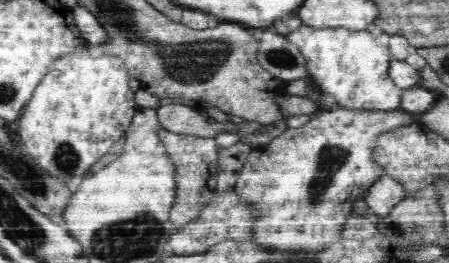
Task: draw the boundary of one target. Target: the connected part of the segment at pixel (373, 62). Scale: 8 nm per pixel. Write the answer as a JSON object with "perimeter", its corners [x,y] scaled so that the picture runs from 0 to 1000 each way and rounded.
{"perimeter":[[[673,91],[639,144],[664,171],[690,224],[690,293],[717,350],[744,365],[753,407],[811,414],[886,414],[893,335],[862,285],[871,205],[820,118],[791,122],[762,106],[695,106]]]}

